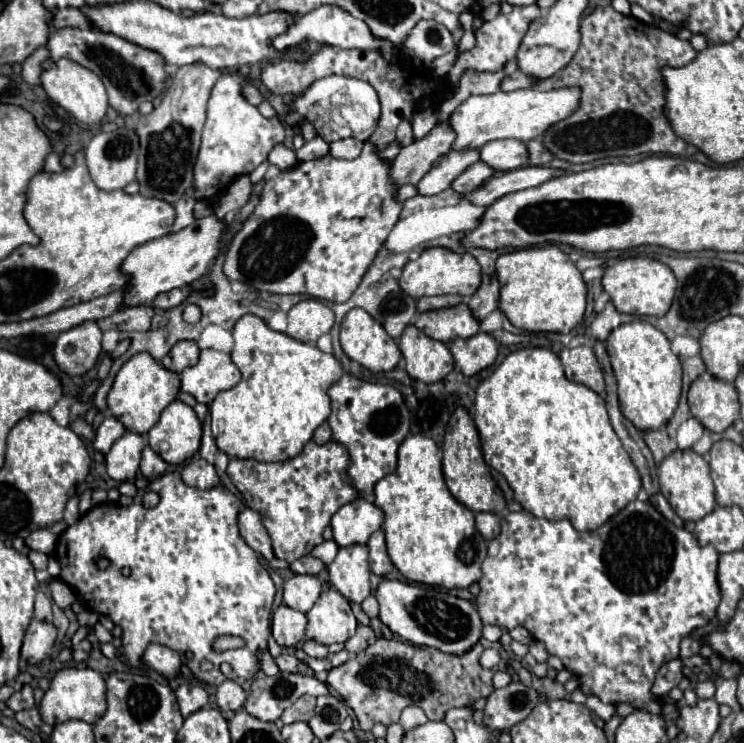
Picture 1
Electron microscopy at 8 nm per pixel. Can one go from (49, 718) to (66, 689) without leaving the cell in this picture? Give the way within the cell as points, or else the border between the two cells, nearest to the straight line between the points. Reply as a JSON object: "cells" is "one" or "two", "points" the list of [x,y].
{"cells":"one","points":[[53,700]]}

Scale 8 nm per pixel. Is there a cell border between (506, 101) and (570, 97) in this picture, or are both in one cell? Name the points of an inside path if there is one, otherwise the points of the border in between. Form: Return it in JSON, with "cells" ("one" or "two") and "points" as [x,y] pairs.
{"cells":"one","points":[[538,101]]}

